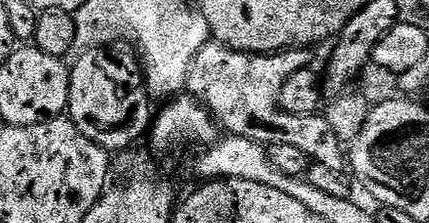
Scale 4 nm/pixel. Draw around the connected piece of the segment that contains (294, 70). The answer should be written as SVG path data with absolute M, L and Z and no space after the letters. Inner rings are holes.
M208 42L192 59L187 88L228 135L253 139L267 146L269 128L273 128L269 120L277 120L277 116L285 113L279 103L281 88L286 80L304 69L301 68L305 64L302 52L292 48L272 54L242 54Z

